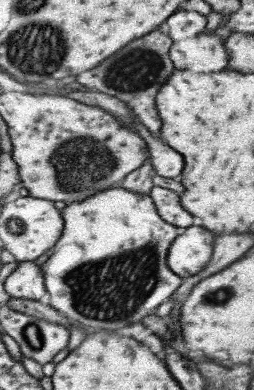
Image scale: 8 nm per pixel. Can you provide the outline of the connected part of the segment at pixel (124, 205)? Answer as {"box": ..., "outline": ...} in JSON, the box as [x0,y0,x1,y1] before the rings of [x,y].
{"box":[41,186,184,330],"outline":[[[113,186],[95,192],[86,200],[76,201],[60,211],[64,221],[53,254],[41,265],[46,287],[46,302],[63,316],[95,330],[119,330],[141,321],[151,309],[158,308],[179,289],[184,278],[168,268],[171,242],[182,229],[161,219],[150,194],[140,194]]]}

